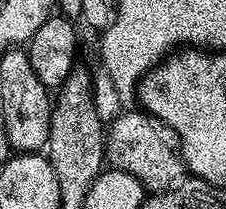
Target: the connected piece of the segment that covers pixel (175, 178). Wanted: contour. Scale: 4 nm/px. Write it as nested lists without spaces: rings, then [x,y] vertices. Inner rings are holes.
[[[142,108],[137,109],[128,111],[113,124],[112,128],[109,127],[108,137],[105,139],[105,157],[113,169],[123,170],[132,176],[136,176],[147,191],[175,190],[188,178],[186,161],[182,158],[182,141],[176,136],[176,132],[171,126],[161,122],[155,114],[148,114]]]

